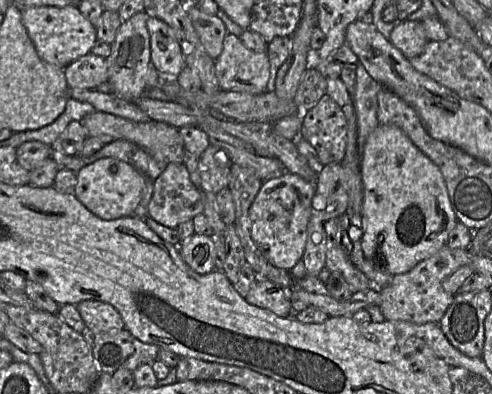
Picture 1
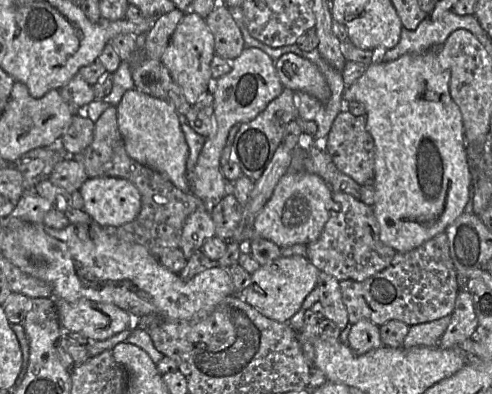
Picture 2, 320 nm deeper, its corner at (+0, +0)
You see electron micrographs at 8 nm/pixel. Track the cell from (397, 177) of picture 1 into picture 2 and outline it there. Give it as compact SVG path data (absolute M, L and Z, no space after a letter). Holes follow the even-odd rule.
M429 49L422 53L406 54L393 61L376 61L370 64L363 75L343 92L343 104L351 101L361 102L366 110L366 128L375 142L374 180L375 202L372 206L380 227L380 240L386 246L393 248L397 253L411 251L437 234L444 232L460 215L469 198L469 188L472 174L466 151L463 117L459 106L450 95L450 72L443 69L437 58L437 49Z

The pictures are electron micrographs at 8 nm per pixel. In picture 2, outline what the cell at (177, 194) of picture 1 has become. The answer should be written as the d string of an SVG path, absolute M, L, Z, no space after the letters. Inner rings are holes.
M207 209L197 210L189 215L184 223L180 248L189 259L194 252L202 249L206 240L215 235L212 214Z

